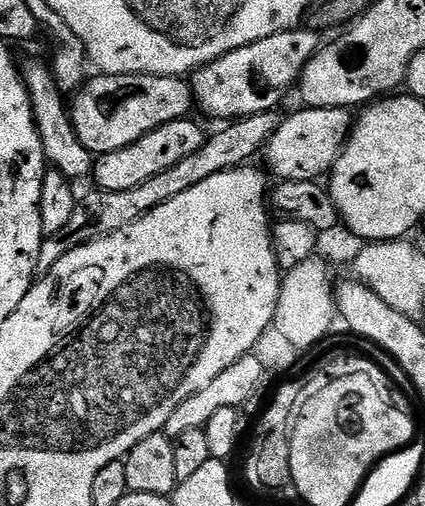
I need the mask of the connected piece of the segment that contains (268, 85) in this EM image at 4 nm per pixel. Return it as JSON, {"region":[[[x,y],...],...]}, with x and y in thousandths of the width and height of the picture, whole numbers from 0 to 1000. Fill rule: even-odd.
{"region":[[[701,53],[678,65],[649,65],[628,77],[609,77],[581,93],[562,93],[496,125],[475,128],[452,146],[454,196],[466,217],[475,215],[492,231],[513,231],[520,243],[539,243],[562,231],[588,231],[612,223],[640,223],[654,213],[652,206],[680,184],[680,174],[696,170],[708,158],[713,132],[758,95],[753,81],[734,55]]]}

